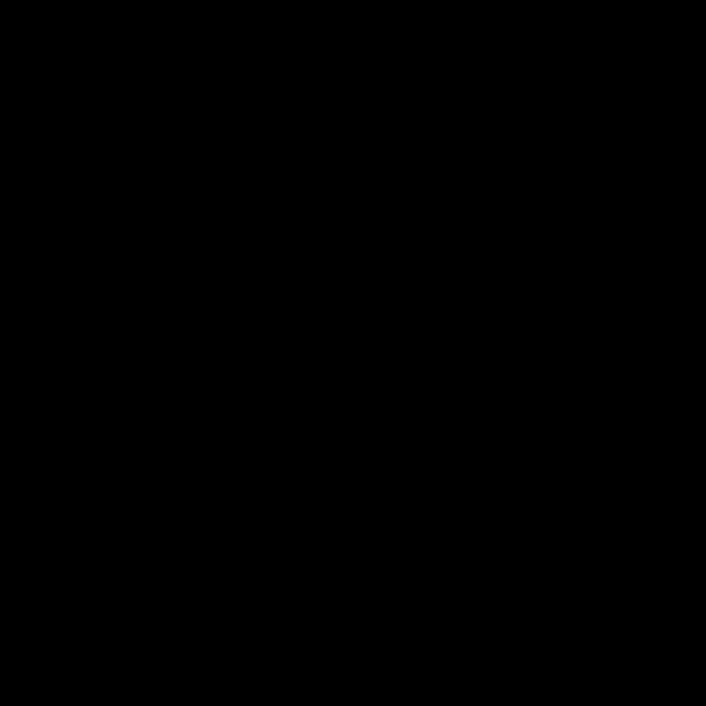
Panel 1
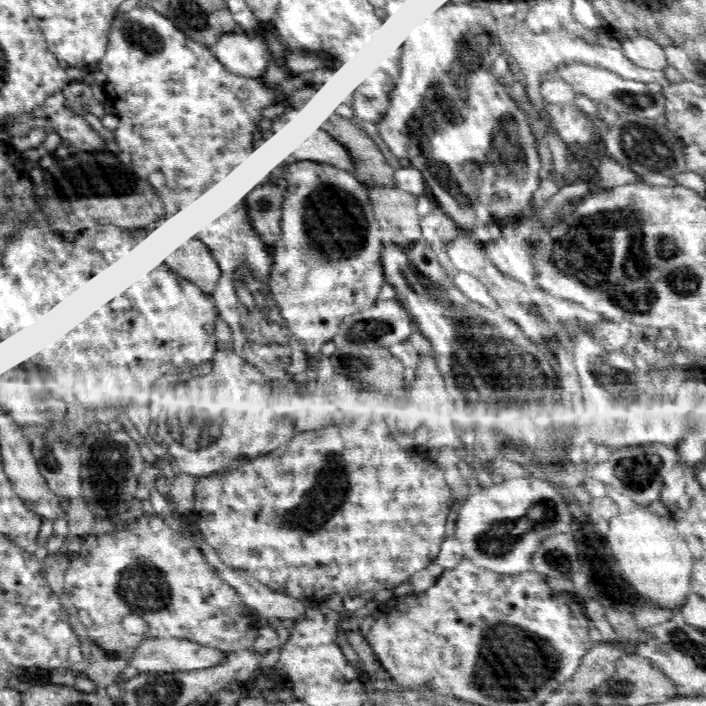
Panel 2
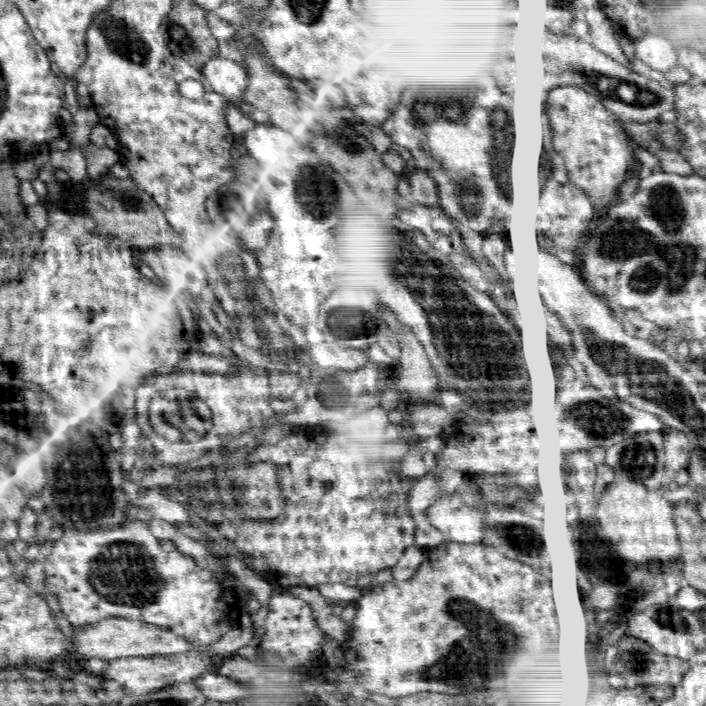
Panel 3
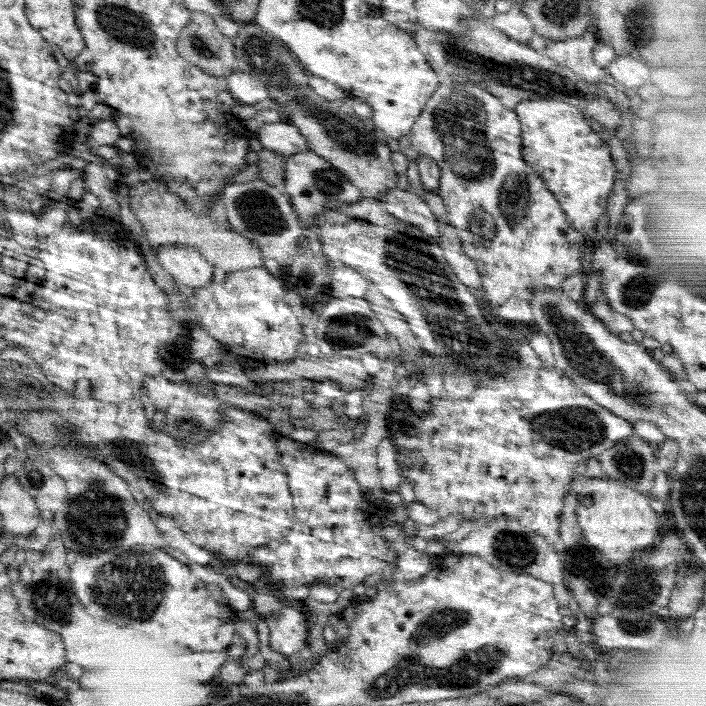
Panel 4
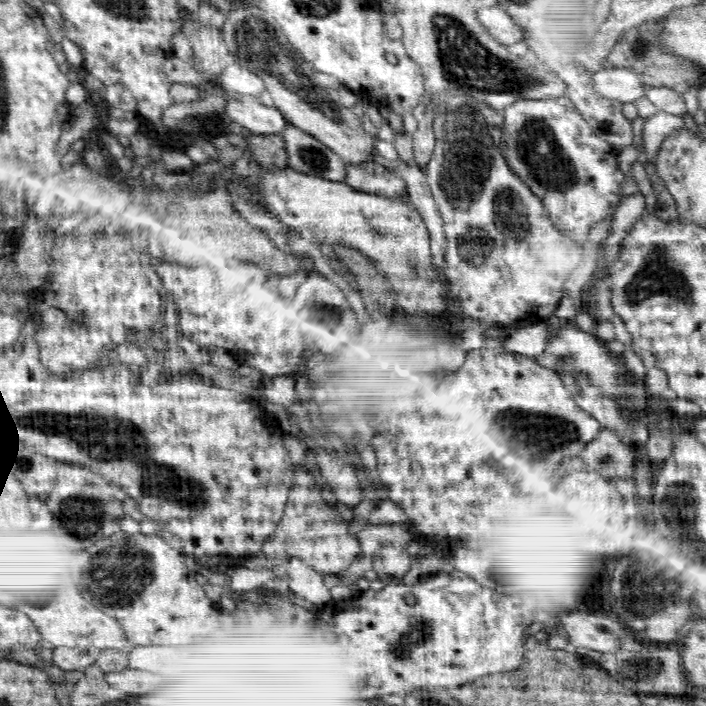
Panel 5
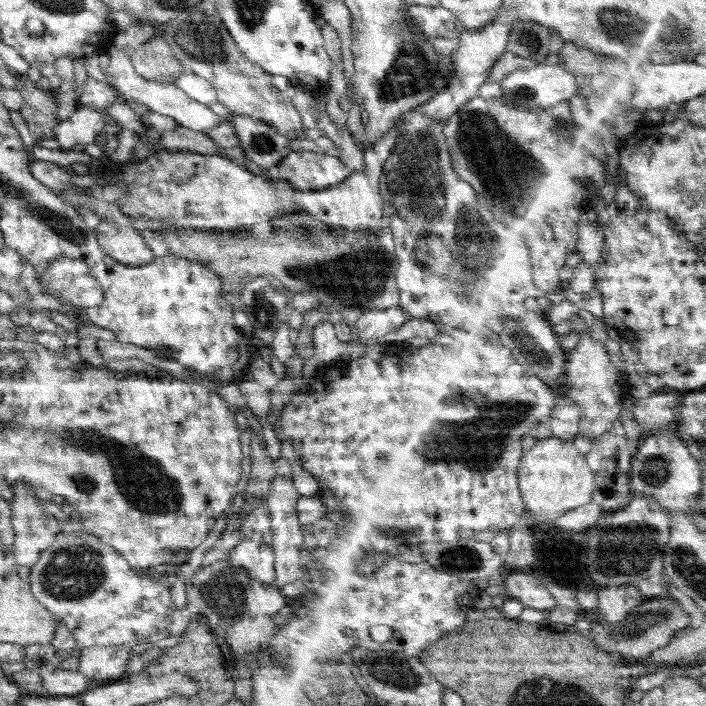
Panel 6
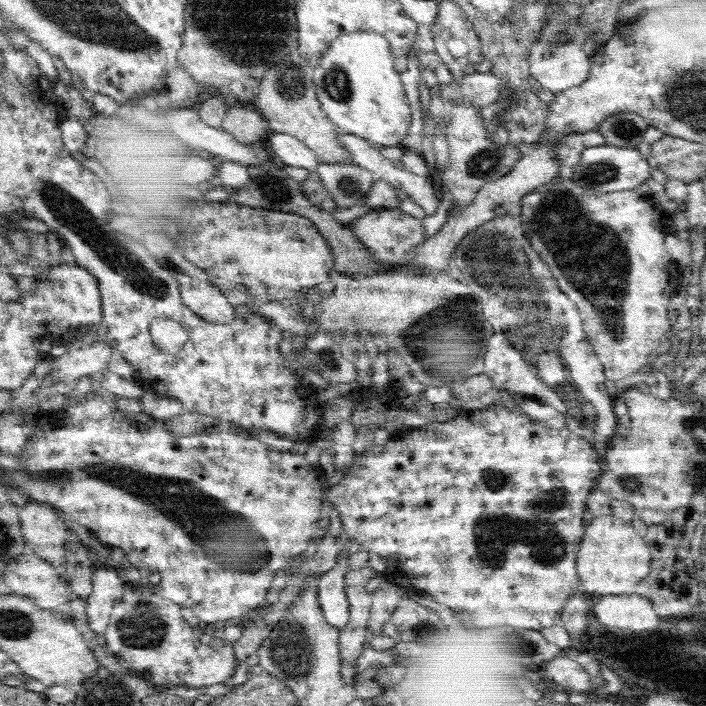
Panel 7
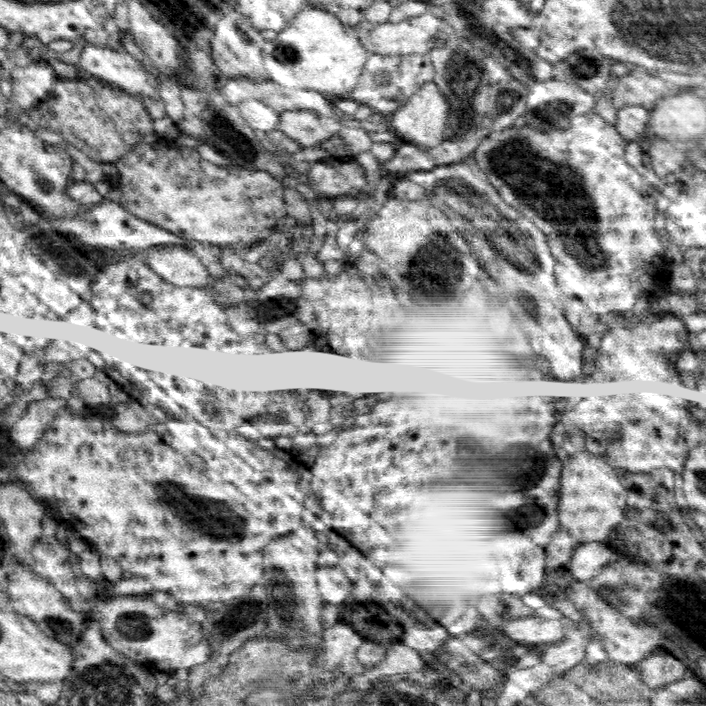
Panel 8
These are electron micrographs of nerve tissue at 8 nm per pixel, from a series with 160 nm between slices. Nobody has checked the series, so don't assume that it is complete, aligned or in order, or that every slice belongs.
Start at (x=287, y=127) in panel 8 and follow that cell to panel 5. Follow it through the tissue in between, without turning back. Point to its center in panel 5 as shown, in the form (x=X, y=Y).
(x=306, y=155)

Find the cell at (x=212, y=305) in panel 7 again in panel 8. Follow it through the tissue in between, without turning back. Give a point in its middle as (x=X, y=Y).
(x=178, y=265)

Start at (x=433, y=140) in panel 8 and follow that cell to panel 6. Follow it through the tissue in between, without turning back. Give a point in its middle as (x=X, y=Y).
(x=395, y=68)

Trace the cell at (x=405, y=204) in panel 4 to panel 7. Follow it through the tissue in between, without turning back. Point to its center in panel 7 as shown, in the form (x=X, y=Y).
(x=389, y=234)

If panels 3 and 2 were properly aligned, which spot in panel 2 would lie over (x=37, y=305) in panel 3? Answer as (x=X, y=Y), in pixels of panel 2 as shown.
(x=32, y=288)

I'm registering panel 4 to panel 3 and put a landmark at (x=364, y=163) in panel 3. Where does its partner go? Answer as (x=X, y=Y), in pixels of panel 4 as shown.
(x=377, y=169)

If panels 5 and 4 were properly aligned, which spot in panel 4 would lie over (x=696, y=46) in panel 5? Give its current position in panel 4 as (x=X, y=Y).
(x=695, y=42)

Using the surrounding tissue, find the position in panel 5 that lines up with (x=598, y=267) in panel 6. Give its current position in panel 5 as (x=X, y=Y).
(x=634, y=294)

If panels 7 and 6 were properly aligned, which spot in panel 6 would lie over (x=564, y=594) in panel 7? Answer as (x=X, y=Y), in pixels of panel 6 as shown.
(x=502, y=514)

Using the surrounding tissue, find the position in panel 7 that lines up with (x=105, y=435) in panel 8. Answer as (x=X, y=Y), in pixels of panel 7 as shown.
(x=125, y=451)

